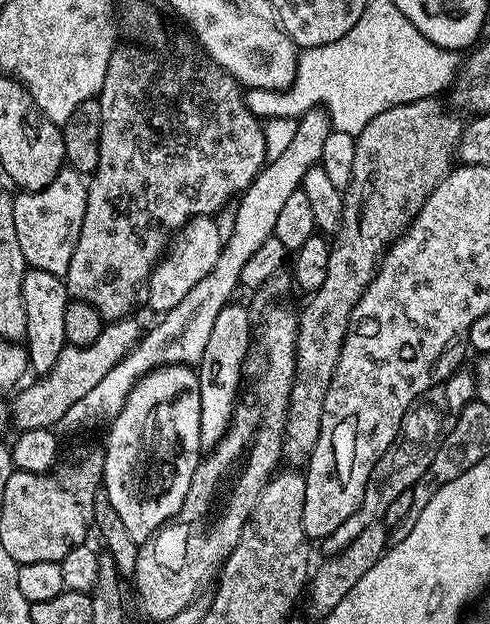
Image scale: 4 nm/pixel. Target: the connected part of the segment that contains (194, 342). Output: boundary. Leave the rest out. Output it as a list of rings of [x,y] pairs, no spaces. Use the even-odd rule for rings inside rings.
[[[322,108],[308,110],[302,117],[296,119],[294,140],[282,152],[282,156],[271,159],[258,172],[258,176],[249,184],[244,193],[239,195],[235,203],[236,215],[232,218],[232,231],[227,231],[224,247],[220,250],[218,261],[214,268],[210,268],[210,276],[202,276],[182,300],[174,308],[163,311],[160,323],[152,331],[145,333],[136,346],[126,357],[91,390],[82,396],[82,400],[70,407],[63,414],[58,424],[61,435],[76,434],[79,430],[88,430],[99,422],[112,423],[122,412],[130,392],[137,382],[159,366],[190,366],[199,367],[202,352],[206,352],[208,330],[214,328],[214,319],[218,312],[233,301],[232,293],[240,286],[242,267],[254,251],[268,238],[274,235],[274,223],[278,220],[278,212],[283,207],[285,200],[294,191],[301,189],[304,184],[306,172],[317,165],[322,156],[322,148],[326,144],[326,136],[331,133],[332,121]]]

